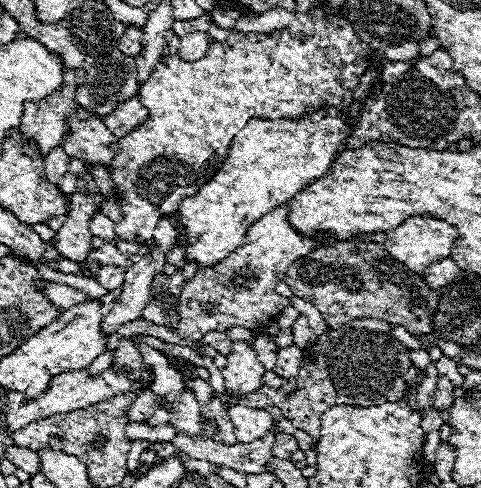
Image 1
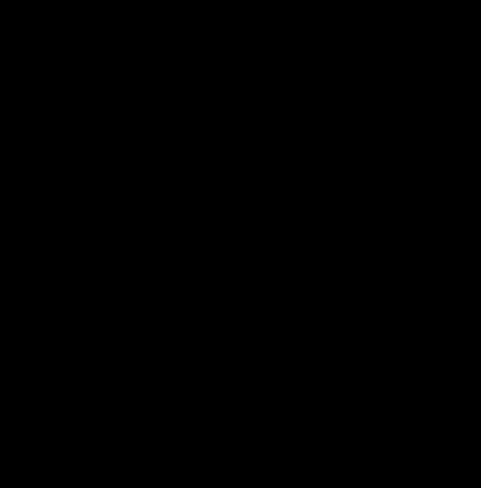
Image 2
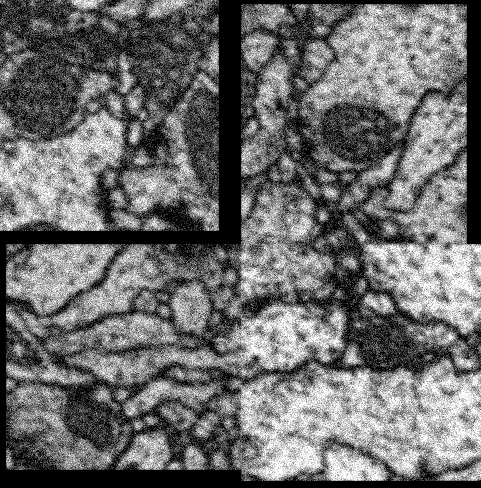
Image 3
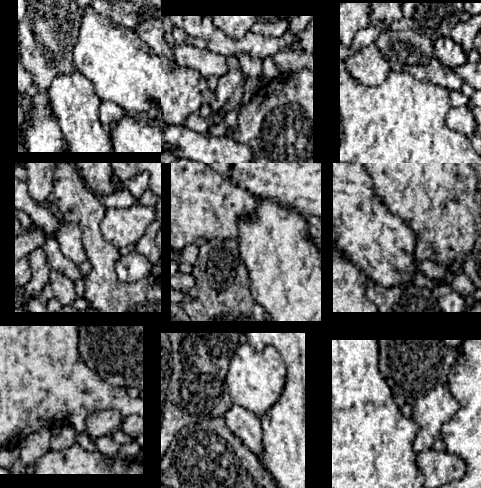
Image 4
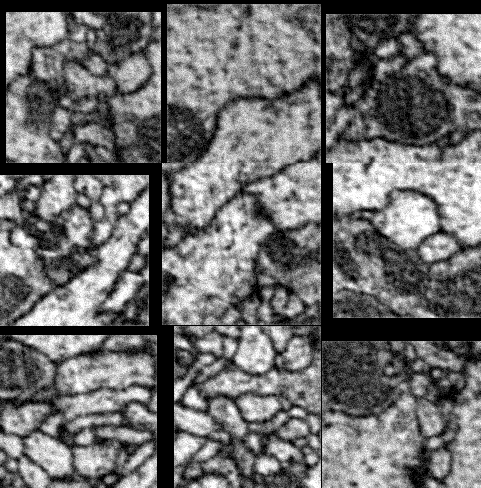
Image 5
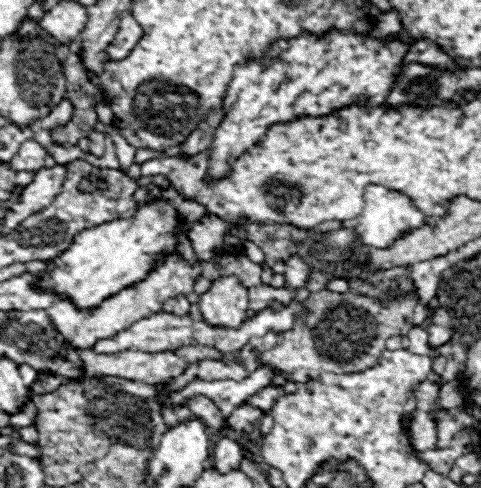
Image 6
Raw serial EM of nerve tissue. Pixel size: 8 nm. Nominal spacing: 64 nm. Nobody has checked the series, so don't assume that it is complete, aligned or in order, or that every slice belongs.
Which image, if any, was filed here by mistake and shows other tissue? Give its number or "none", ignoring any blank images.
none

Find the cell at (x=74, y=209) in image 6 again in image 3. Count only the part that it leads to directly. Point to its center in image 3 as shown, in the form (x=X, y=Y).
(x=276, y=223)

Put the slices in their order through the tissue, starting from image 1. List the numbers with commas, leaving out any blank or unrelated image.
1, 5, 4, 3, 6

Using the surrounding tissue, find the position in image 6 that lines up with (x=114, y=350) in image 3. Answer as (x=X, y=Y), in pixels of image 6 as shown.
(x=148, y=350)

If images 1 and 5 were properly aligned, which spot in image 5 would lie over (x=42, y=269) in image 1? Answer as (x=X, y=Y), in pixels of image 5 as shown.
(x=28, y=225)

